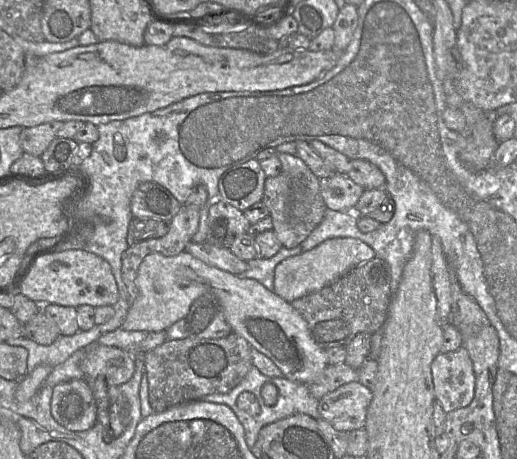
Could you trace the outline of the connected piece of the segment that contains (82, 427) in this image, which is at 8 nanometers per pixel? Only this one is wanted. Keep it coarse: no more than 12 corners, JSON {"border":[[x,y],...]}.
{"border":[[87,380],[53,388],[51,414],[72,431],[97,421]]}

